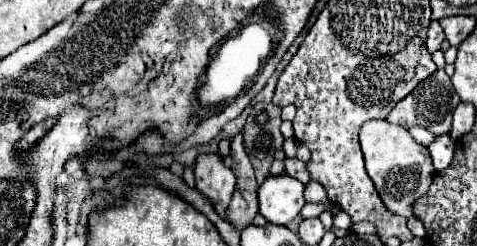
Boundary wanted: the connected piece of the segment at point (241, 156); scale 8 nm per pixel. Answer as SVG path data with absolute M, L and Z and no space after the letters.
M242 132L232 138L232 170L238 178L238 182L236 182L232 202L226 210L226 220L232 222L236 230L242 230L258 214L258 196L256 196L258 184L254 178L254 168L244 150Z

